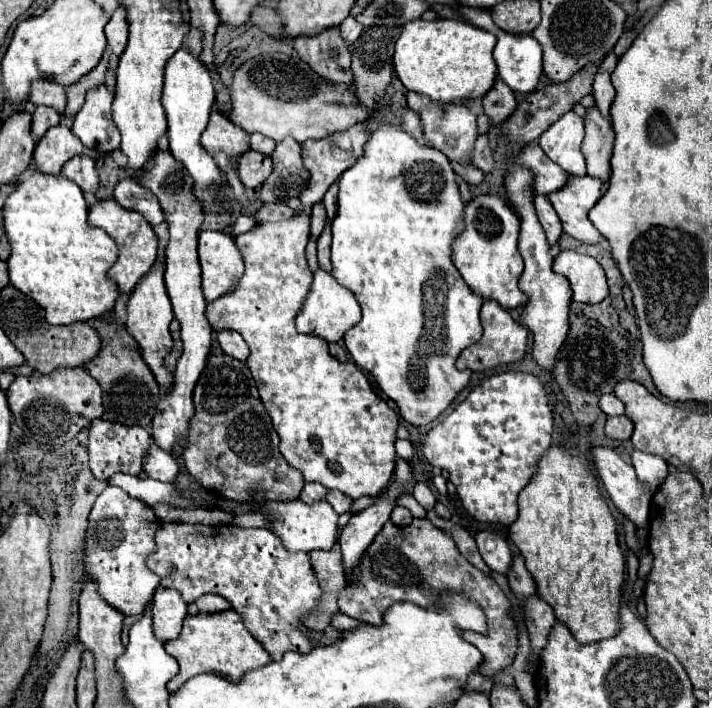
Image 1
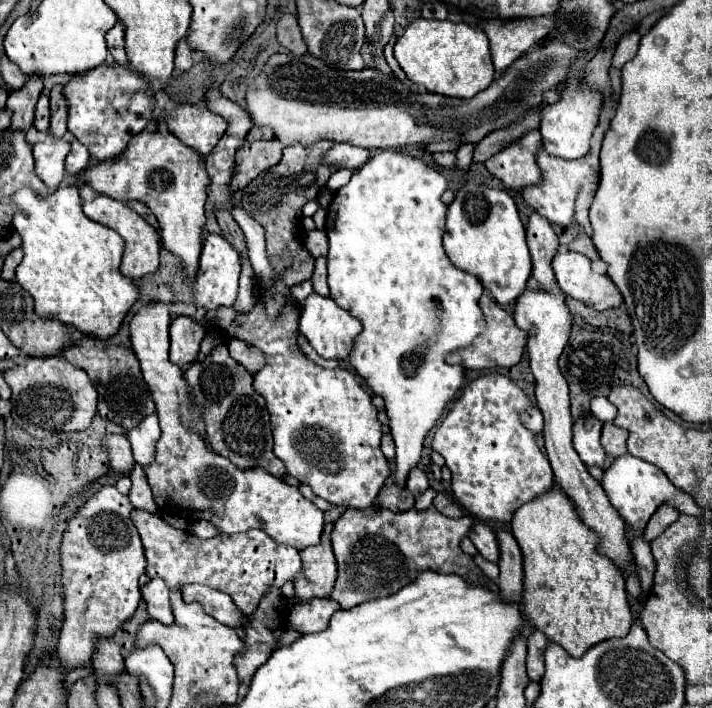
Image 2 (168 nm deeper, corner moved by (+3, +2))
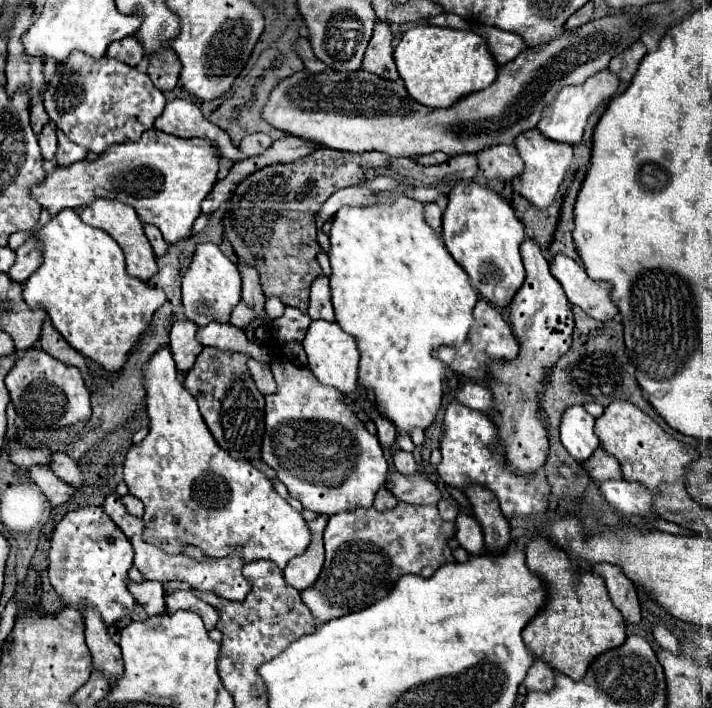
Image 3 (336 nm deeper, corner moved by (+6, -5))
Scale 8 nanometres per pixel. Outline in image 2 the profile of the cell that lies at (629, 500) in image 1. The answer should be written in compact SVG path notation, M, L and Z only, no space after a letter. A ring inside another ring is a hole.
M587 414L573 424L573 446L579 458L587 466L605 468L607 454L599 442L599 436L601 436L601 422L593 414Z

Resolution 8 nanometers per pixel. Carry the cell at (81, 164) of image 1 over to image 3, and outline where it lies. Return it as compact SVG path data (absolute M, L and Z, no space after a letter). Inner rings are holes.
M58 131L58 151L56 151L56 157L54 157L56 165L68 167L76 161L82 161L84 157L86 157L86 151L80 145L72 143L62 131Z

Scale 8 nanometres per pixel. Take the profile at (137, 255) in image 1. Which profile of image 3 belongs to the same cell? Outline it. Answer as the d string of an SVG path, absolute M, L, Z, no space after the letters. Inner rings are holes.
M96 199L94 203L90 203L88 207L84 207L80 211L80 217L84 223L92 225L92 227L98 227L98 229L104 229L124 251L126 255L126 269L132 277L138 277L142 281L148 281L156 271L156 255L152 251L152 245L148 241L148 237L144 235L144 227L142 227L142 221L138 219L136 211L124 203L118 203L118 201L112 201L112 199Z

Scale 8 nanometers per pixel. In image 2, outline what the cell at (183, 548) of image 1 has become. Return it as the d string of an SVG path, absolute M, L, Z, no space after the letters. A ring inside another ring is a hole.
M133 510L131 518L143 540L147 558L147 576L163 578L171 590L179 590L187 584L205 584L209 588L229 594L247 618L259 606L259 600L271 588L283 588L285 582L295 582L301 574L299 552L291 546L273 542L263 530L247 530L239 534L219 534L209 540L201 540L185 530L177 530L161 516L143 510Z

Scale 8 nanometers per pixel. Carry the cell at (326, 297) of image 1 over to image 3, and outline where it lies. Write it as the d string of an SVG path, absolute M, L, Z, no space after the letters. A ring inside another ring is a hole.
M312 321L302 345L304 345L304 351L308 355L308 369L316 375L316 379L322 385L336 387L340 393L352 393L356 389L360 353L356 347L356 339L352 335L344 333L338 323Z

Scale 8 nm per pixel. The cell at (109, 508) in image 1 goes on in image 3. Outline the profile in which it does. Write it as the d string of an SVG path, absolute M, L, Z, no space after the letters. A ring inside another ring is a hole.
M90 505L66 513L52 531L48 559L50 583L68 607L86 609L86 605L90 605L102 613L106 625L112 625L134 609L134 597L126 587L128 569L134 563L134 551L126 535L114 525L102 507Z

